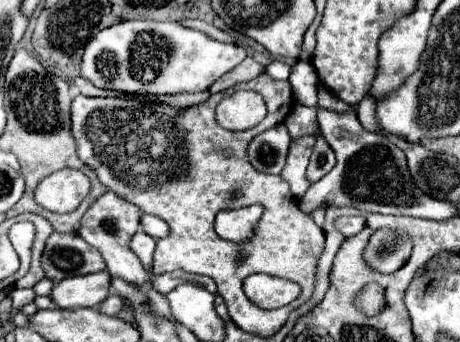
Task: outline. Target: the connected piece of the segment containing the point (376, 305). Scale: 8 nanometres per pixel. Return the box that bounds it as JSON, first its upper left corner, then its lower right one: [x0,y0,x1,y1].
[355,283,386,315]

